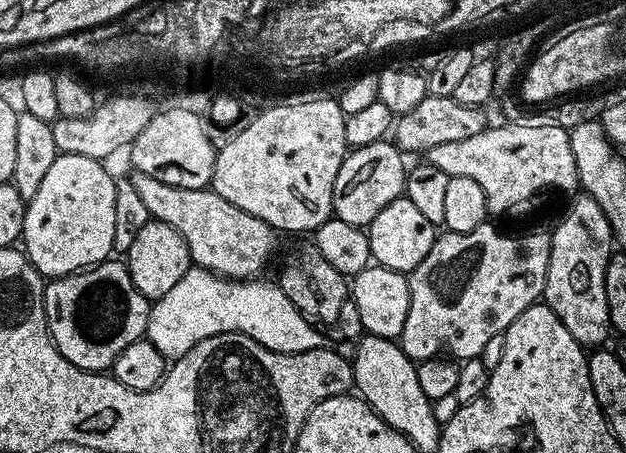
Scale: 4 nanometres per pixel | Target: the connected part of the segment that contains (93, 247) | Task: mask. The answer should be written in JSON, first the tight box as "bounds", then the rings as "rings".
{"bounds":[21,153,117,277],"rings":[[[58,153],[47,175],[43,175],[39,191],[27,202],[21,232],[23,252],[42,277],[79,273],[113,253],[117,181],[103,166],[87,155]]]}

